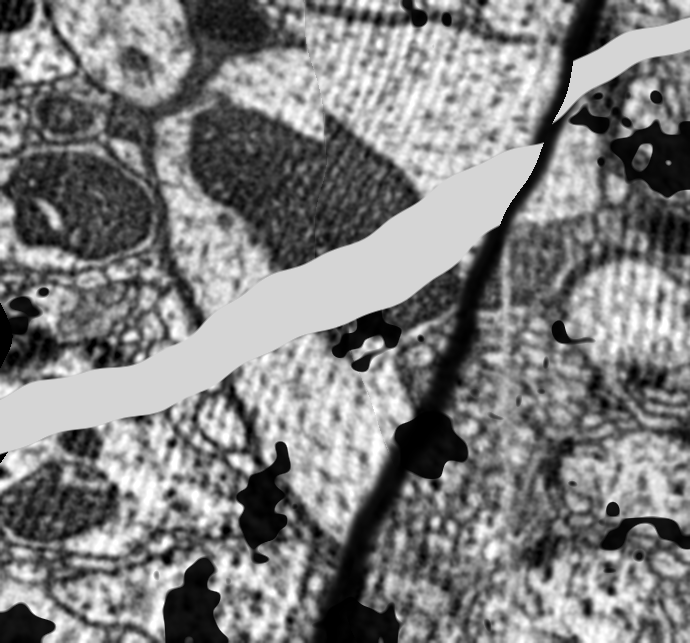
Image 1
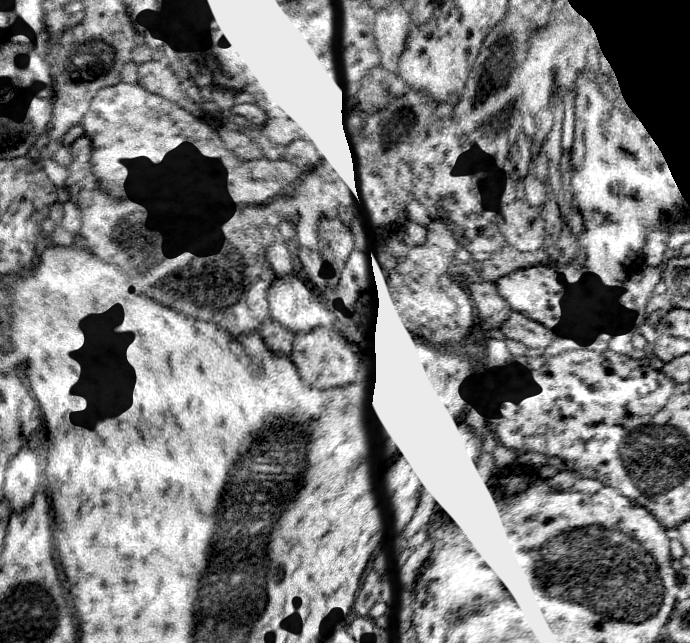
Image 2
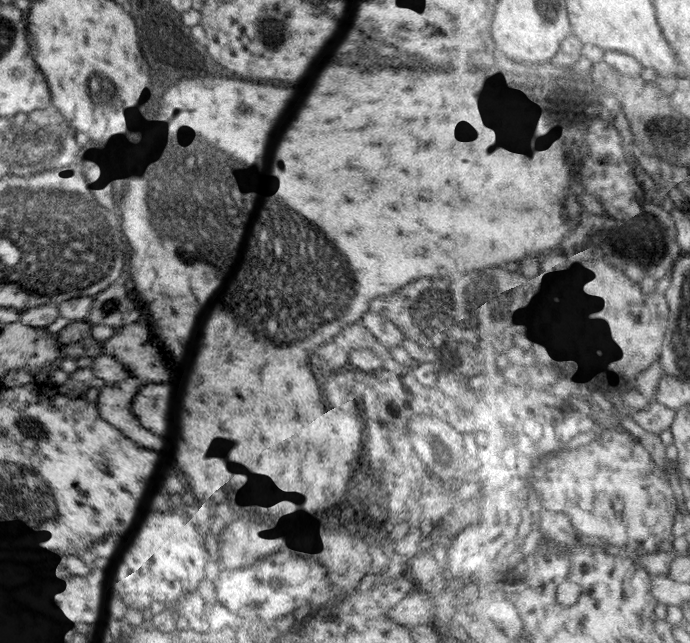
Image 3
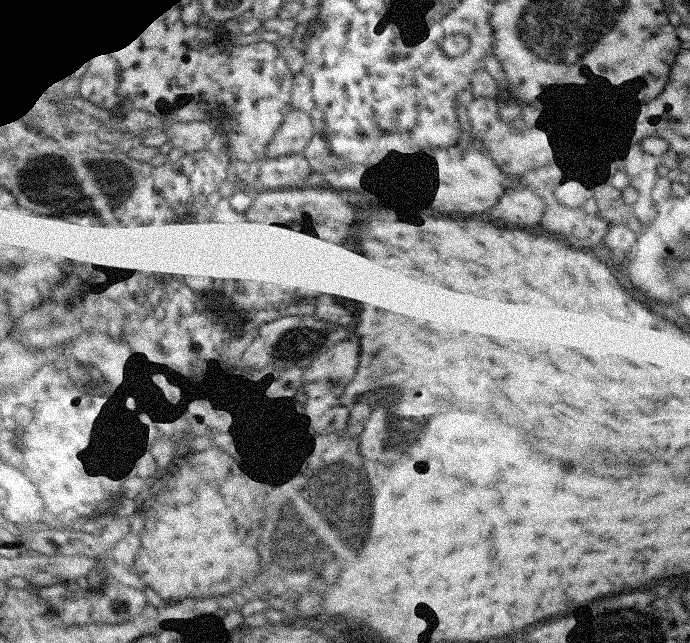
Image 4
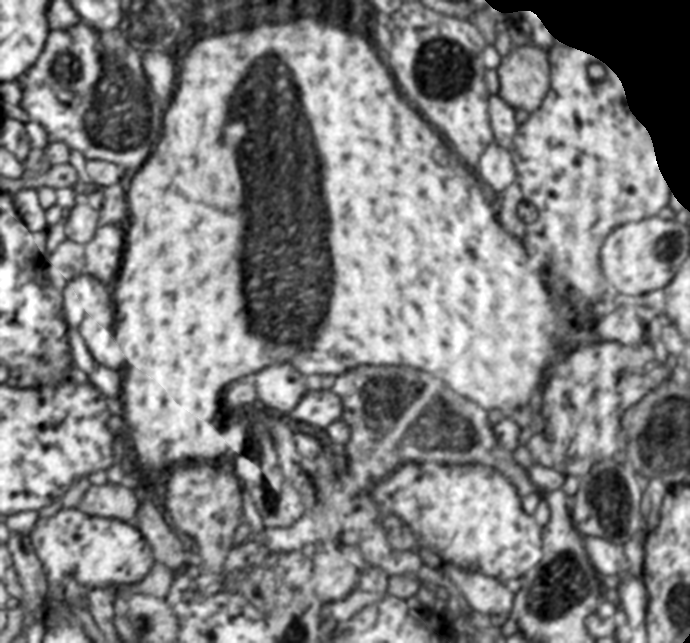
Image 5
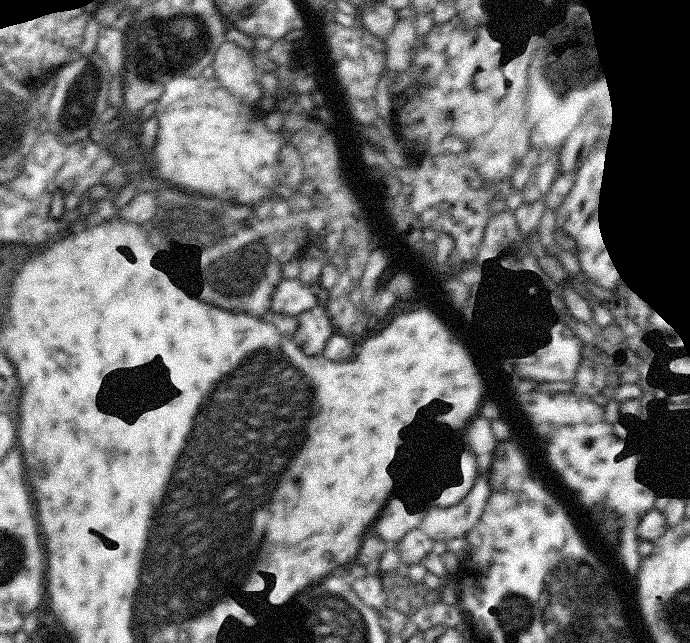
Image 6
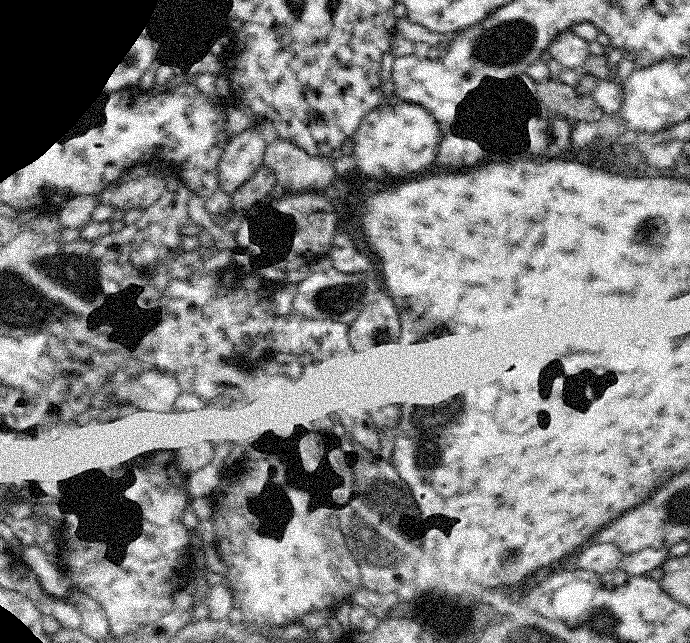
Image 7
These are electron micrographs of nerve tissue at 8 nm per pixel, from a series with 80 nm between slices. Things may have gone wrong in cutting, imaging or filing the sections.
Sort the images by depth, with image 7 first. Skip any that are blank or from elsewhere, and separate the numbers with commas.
7, 4, 2, 5, 6, 1, 3

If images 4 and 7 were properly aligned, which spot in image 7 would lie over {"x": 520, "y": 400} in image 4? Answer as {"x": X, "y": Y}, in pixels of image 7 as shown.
{"x": 537, "y": 306}

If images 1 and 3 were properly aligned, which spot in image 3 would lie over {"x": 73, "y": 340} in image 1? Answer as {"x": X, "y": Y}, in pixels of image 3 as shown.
{"x": 13, "y": 381}

